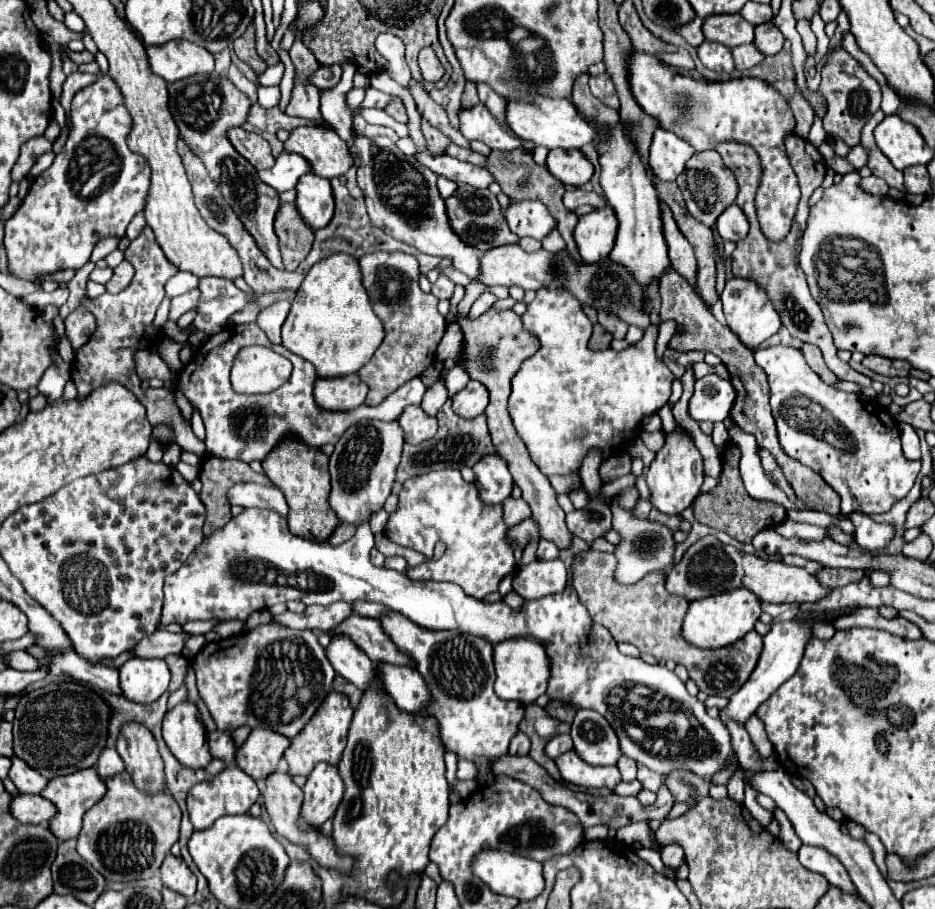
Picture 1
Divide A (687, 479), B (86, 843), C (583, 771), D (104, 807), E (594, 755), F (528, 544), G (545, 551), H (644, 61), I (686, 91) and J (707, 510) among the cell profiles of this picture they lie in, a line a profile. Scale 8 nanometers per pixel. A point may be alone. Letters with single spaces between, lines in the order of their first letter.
A
B D
C
E
F
G
H I
J

